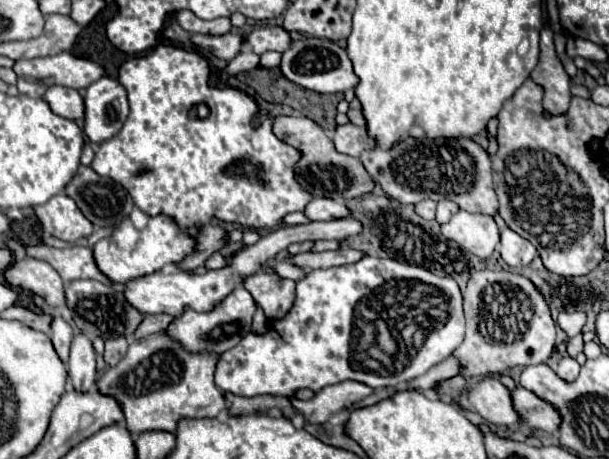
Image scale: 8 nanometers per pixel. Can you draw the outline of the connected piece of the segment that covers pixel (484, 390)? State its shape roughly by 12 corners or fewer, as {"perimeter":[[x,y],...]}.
{"perimeter":[[487,376],[469,390],[469,408],[503,428],[523,424],[511,390]]}

